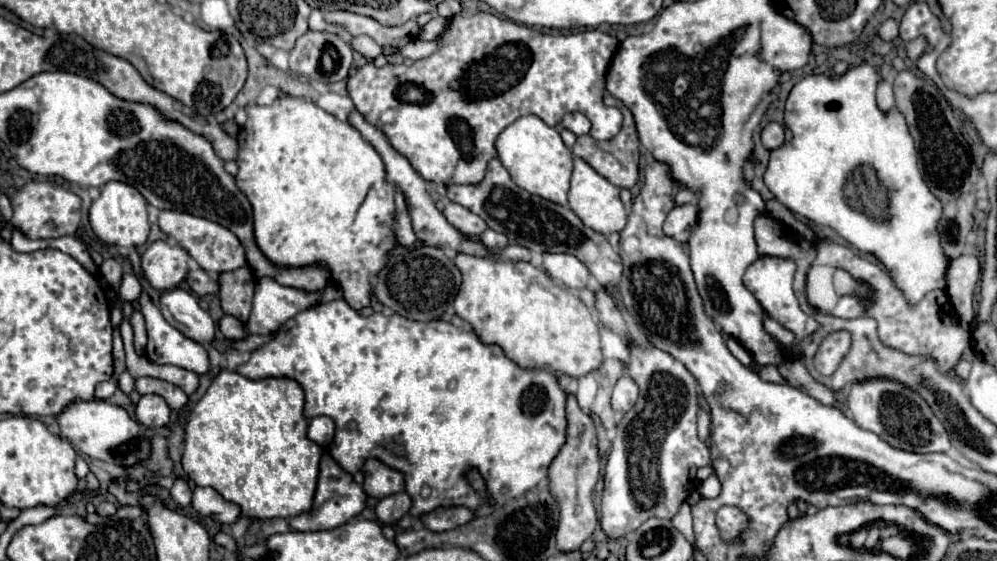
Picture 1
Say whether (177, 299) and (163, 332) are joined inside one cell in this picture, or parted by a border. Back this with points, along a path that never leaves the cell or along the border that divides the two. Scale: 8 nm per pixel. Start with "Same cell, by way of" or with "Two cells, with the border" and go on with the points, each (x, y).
Two cells, with the border (159, 307), (165, 321), (168, 321), (185, 337), (205, 347)

